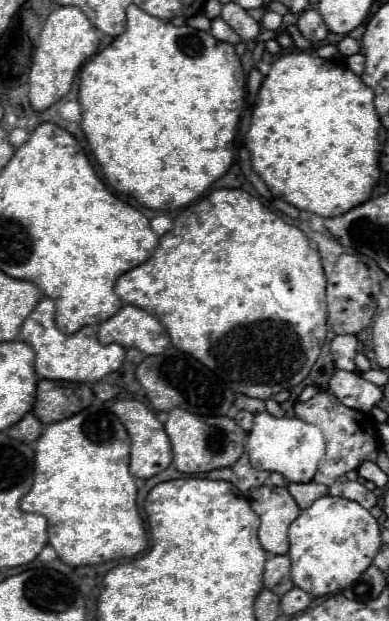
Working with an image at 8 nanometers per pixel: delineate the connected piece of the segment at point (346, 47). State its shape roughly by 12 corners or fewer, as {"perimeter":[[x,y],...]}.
{"perimeter":[[353,37],[339,41],[339,51],[349,57],[359,53],[359,43]]}

